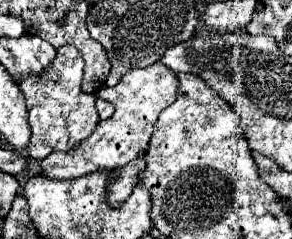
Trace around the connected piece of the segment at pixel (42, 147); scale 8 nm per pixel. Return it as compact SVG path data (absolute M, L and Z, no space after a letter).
M62 46L56 50L56 58L48 70L42 70L38 76L30 74L20 80L20 90L26 96L28 106L28 124L32 130L30 144L26 148L30 158L44 160L56 150L68 152L80 146L80 142L94 132L98 124L98 110L94 106L96 94L82 92L82 68L84 60L76 46Z

